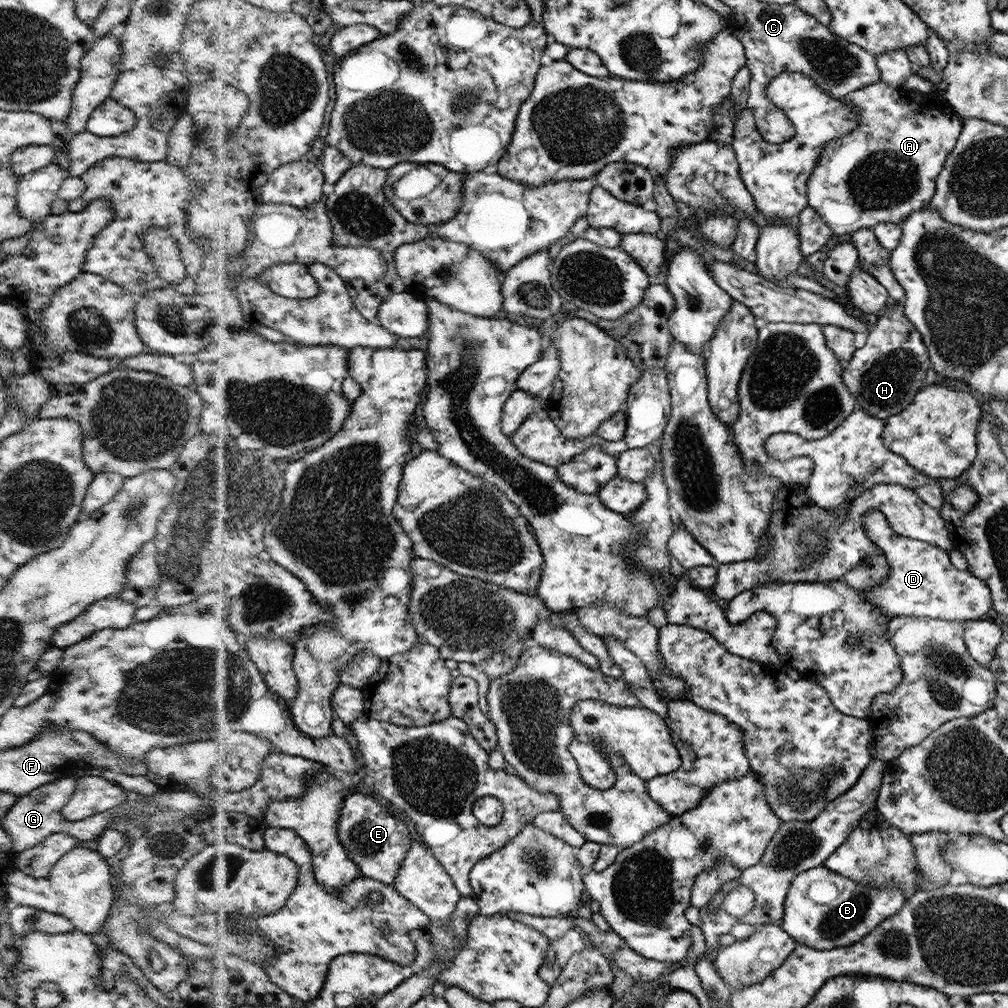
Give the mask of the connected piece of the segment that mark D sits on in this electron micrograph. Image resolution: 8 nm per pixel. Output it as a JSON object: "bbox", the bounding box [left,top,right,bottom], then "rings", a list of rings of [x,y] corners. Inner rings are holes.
{"bbox":[860,508,994,621],"rings":[[[879,508],[864,514],[863,528],[891,566],[890,576],[885,582],[860,592],[864,600],[876,604],[884,616],[892,619],[914,616],[967,621],[980,619],[994,607],[991,588],[970,571],[957,569],[952,564],[950,552],[935,544],[900,536]]]}

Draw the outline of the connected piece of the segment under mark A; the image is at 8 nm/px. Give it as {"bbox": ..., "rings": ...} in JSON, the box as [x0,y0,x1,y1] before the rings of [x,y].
{"bbox":[807,81,963,235],"rings":[[[884,81],[858,88],[842,102],[858,108],[863,120],[856,130],[824,146],[819,164],[807,184],[810,206],[833,234],[838,235],[871,228],[884,221],[907,222],[912,212],[919,211],[934,198],[944,163],[963,134],[962,117],[935,93],[913,92],[906,86],[894,87]]]}

